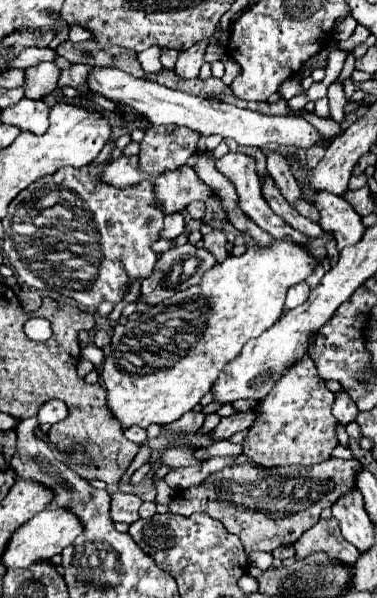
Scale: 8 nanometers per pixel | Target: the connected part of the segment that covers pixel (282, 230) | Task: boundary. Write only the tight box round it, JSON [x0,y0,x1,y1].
[216,152,306,244]

